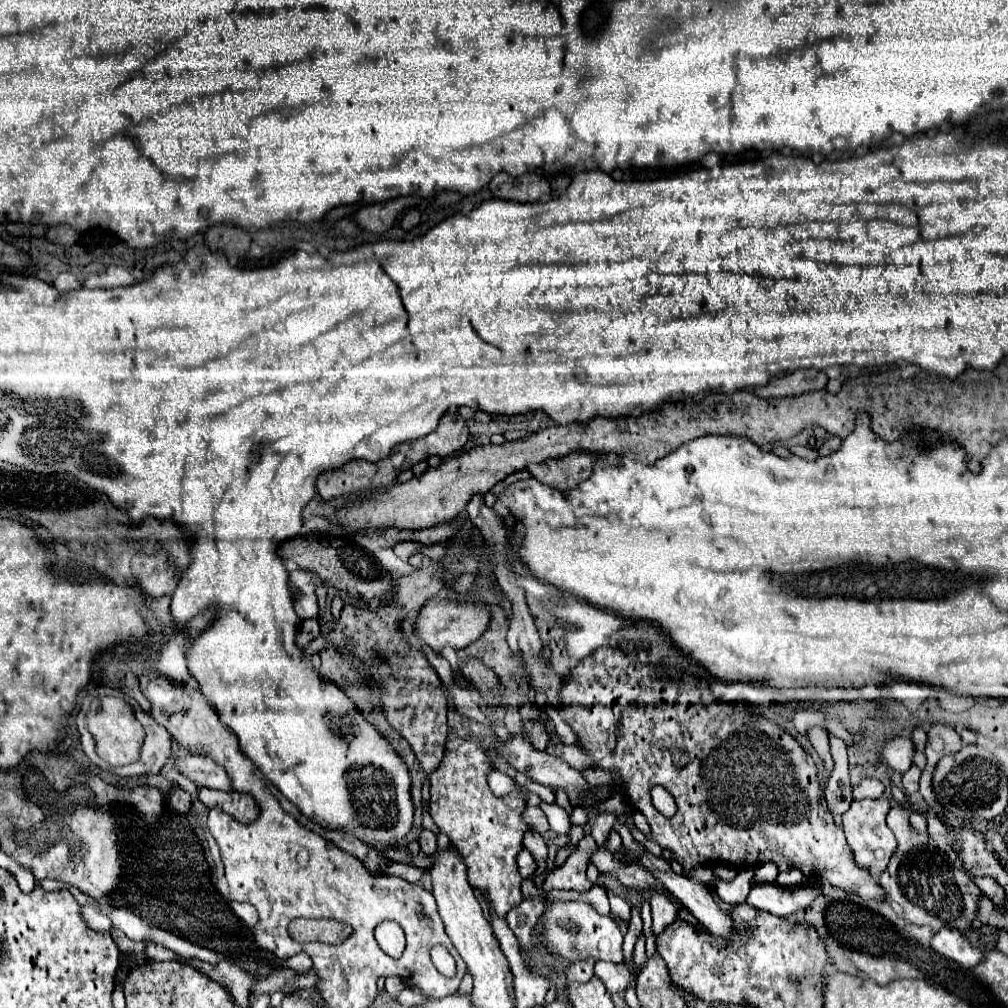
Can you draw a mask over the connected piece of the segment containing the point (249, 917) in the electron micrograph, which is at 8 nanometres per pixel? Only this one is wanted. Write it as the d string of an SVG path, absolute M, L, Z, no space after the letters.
M231 902L231 908L235 914L239 914L239 918L245 924L253 924L257 922L257 910L251 904L239 904L239 902Z

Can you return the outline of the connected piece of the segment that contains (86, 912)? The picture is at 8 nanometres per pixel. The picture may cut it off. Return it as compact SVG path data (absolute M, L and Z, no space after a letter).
M81 906L81 914L85 916L85 922L87 922L89 928L103 930L103 932L111 930L111 920L105 914L97 912L93 906Z

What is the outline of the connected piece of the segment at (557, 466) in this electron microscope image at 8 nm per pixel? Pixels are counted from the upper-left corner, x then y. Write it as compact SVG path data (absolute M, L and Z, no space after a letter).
M571 452L569 456L557 460L531 464L527 470L539 482L567 493L573 490L573 486L579 486L583 480L587 480L593 474L593 462L595 458L587 452Z

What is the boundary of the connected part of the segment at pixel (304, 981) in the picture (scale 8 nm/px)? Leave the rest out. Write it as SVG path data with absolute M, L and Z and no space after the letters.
M279 968L275 972L269 974L267 980L261 980L257 982L257 988L255 988L255 994L273 994L277 990L281 990L283 994L291 994L295 990L303 990L303 988L313 988L317 986L317 972L311 968L303 974L297 974L295 970L291 968Z

